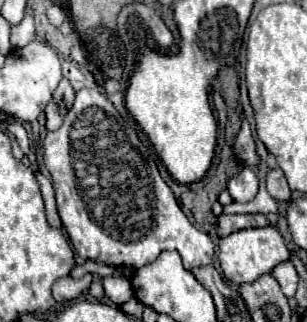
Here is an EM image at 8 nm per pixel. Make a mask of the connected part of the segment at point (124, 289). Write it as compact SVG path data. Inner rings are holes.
M118 274L106 276L106 278L102 280L102 284L104 284L104 290L106 290L106 296L108 296L114 304L118 304L118 306L122 306L124 302L128 302L128 300L134 296L130 280L126 280L126 278L118 276Z

